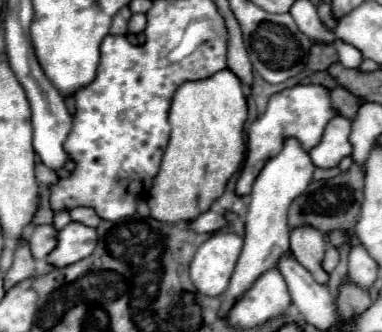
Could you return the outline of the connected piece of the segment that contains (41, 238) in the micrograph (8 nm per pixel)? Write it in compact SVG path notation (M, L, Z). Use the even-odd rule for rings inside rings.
M35 226L29 236L29 248L35 260L43 260L57 244L57 230L53 226Z

